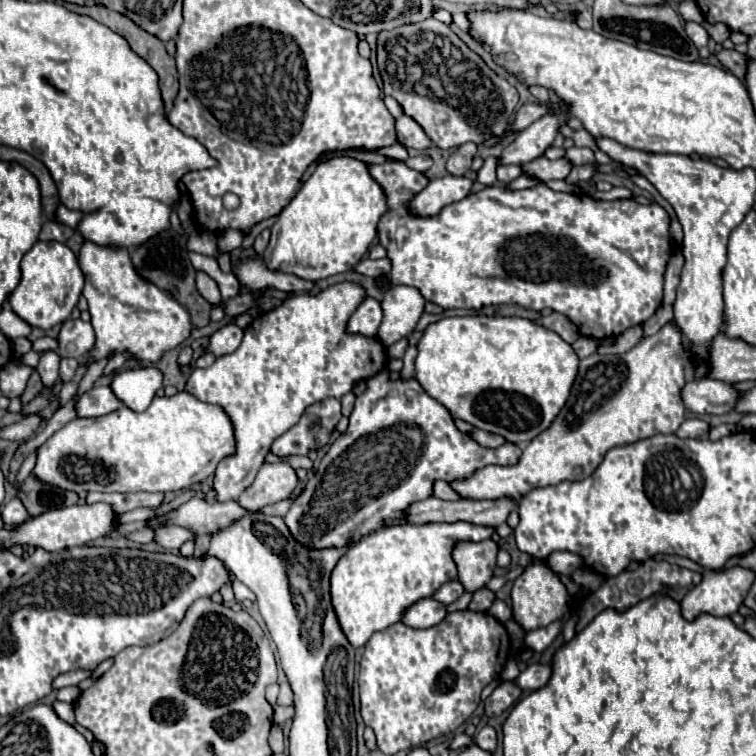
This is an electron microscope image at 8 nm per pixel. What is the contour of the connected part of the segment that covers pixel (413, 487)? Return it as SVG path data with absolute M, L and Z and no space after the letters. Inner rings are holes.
M383 369L369 377L365 393L361 393L355 401L355 409L349 415L347 431L335 439L321 459L317 475L309 479L303 493L293 501L289 513L285 515L285 523L297 543L311 549L327 549L327 547L349 547L363 537L391 525L405 525L407 523L407 507L411 503L423 501L433 495L435 481L443 479L453 483L455 479L467 479L477 469L487 465L511 465L519 461L519 445L505 443L503 447L489 449L467 433L461 433L455 427L451 413L435 401L419 381L413 379L389 379L389 369Z

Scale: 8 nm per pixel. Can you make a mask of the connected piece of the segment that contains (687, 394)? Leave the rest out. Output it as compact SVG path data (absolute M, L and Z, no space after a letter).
M689 379L683 389L685 407L693 413L713 413L725 415L735 411L735 399L739 399L741 391L737 391L731 383L723 383L719 379Z

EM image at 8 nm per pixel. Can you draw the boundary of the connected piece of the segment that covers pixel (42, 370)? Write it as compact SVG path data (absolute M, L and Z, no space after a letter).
M55 351L43 353L37 365L37 373L41 375L41 381L47 389L55 387L55 383L59 381L59 355Z

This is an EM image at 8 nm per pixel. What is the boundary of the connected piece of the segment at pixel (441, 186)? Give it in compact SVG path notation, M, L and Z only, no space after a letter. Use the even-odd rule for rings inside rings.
M439 177L429 181L429 185L417 193L411 201L411 211L417 215L437 215L445 205L461 201L471 193L473 181L469 177Z

